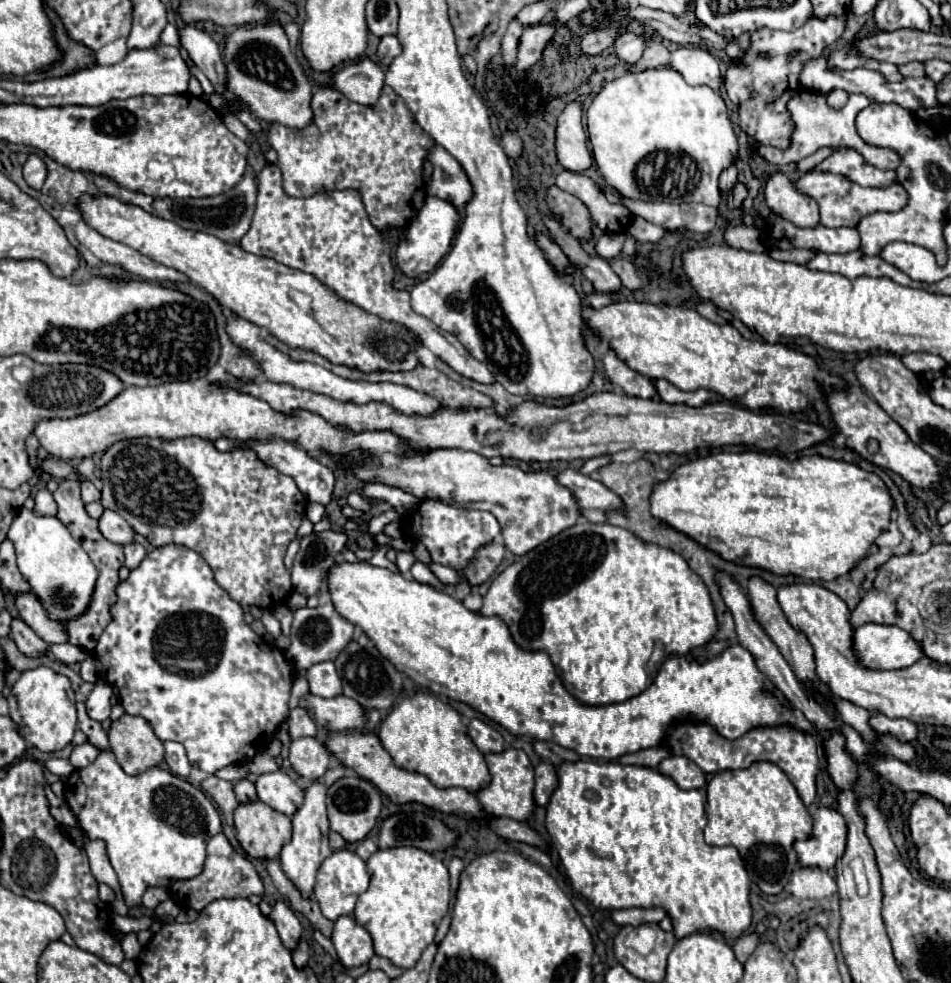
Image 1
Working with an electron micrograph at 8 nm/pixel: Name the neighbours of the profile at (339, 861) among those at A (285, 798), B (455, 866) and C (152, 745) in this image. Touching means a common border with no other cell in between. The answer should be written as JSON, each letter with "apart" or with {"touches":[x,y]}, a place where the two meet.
{"A":"apart","B":"apart","C":"apart"}

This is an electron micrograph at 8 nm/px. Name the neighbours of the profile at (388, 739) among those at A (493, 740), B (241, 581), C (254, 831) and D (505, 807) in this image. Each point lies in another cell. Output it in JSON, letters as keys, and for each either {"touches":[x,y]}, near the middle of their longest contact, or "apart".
{"A":{"touches":[472,740]},"B":"apart","C":"apart","D":{"touches":[489,773]}}

